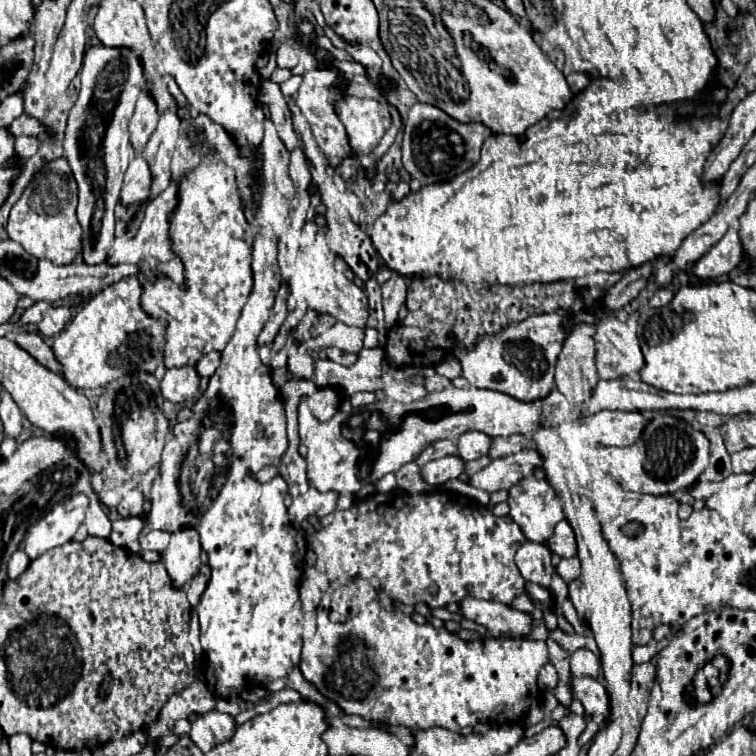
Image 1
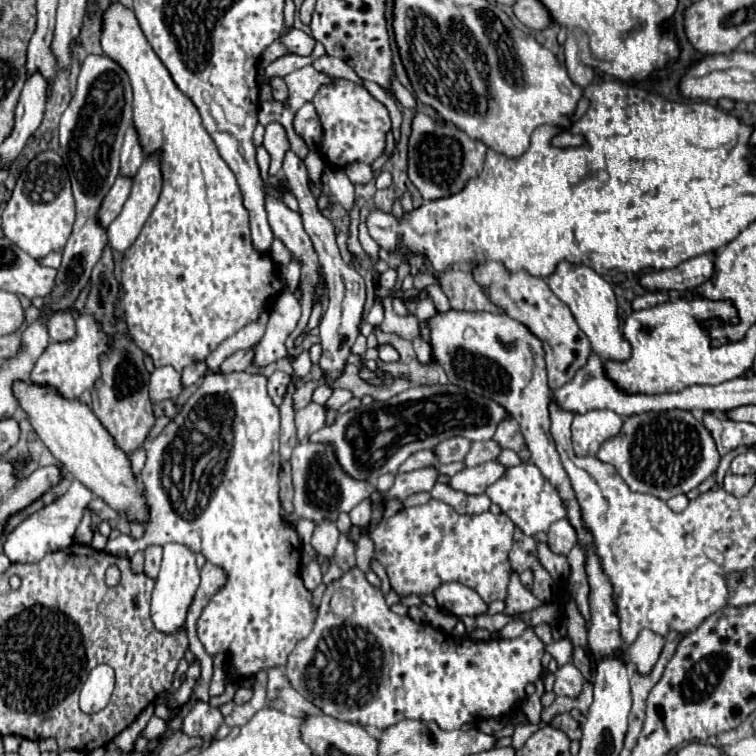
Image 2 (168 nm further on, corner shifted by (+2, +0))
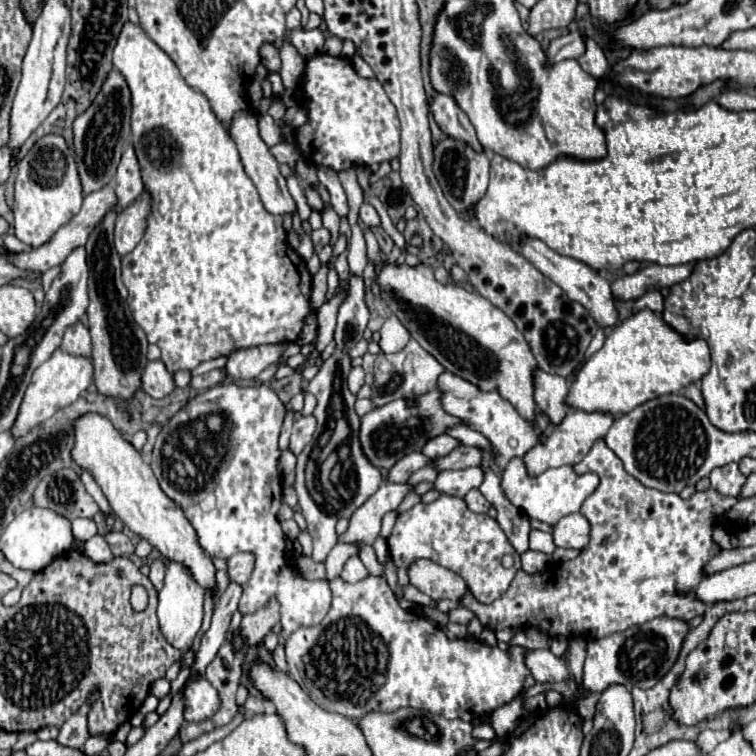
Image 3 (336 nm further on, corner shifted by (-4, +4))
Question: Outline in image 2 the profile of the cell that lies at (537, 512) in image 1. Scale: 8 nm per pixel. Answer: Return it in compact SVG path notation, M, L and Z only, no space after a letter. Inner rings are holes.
M534 463L508 467L504 477L486 489L486 495L492 499L492 503L496 503L502 509L502 513L506 513L514 521L516 527L520 527L520 531L524 531L524 535L530 537L540 531L548 531L548 527L554 521L566 517L566 507L558 491L550 485L548 479L544 479L544 475Z

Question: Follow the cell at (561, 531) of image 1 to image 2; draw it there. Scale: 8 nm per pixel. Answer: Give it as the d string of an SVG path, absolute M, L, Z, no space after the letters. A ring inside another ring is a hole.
M560 519L556 523L552 523L550 531L548 531L548 547L552 553L560 553L560 555L568 555L568 551L578 543L576 539L576 531L570 525L568 519Z

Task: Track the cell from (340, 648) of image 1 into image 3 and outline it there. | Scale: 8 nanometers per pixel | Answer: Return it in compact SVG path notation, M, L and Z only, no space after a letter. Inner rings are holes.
M340 577L332 579L330 581L330 589L332 589L332 607L328 611L328 615L322 619L322 623L314 625L314 627L300 627L298 631L294 631L284 647L286 647L286 661L288 661L288 673L298 681L298 685L310 695L310 699L314 703L318 703L322 709L326 711L332 711L332 713L340 713L348 719L360 719L362 715L366 715L368 711L396 711L400 707L416 707L416 709L424 709L424 711L430 711L430 713L438 713L438 715L444 715L446 719L462 719L462 721L474 721L474 719L480 719L480 717L486 717L490 715L494 709L510 703L522 689L524 685L524 679L526 675L530 673L524 665L524 647L510 647L510 653L504 653L502 649L498 647L490 647L490 645L484 645L476 639L448 639L444 635L442 629L438 629L436 625L428 623L424 617L416 617L408 611L404 611L392 589L388 587L386 579L384 577L366 577L364 581L358 581L358 583L346 583L342 581Z

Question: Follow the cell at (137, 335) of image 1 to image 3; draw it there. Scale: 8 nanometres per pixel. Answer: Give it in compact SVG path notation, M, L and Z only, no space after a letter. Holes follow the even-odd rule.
M62 349L54 351L54 355L42 363L34 375L32 381L24 393L22 405L20 405L20 413L14 421L14 427L10 429L10 433L14 435L14 439L20 439L22 435L26 435L26 431L34 429L38 423L46 421L50 415L54 415L58 409L74 403L82 391L88 389L88 385L92 383L92 375L94 375L94 367L90 359L84 357L74 357Z

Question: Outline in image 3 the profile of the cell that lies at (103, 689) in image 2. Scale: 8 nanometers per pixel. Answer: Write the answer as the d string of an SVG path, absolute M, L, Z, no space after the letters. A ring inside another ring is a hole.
M82 705L62 727L58 735L58 743L66 747L82 747L86 739L90 737L88 733L88 709L90 705Z

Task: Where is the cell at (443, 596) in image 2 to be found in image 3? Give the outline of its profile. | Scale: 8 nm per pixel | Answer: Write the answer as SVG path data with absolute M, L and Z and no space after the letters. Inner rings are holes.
M414 559L408 567L408 577L418 591L436 601L438 599L458 601L468 591L464 579L458 573L430 559Z

